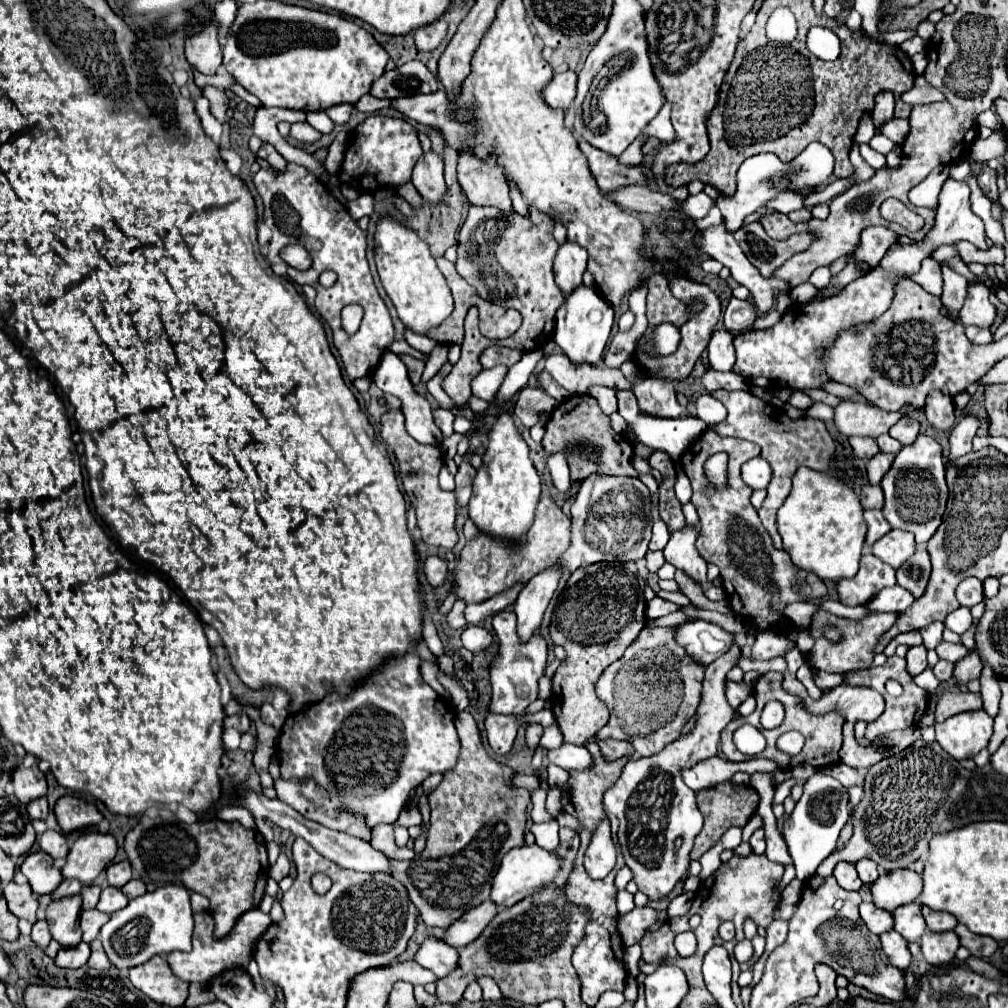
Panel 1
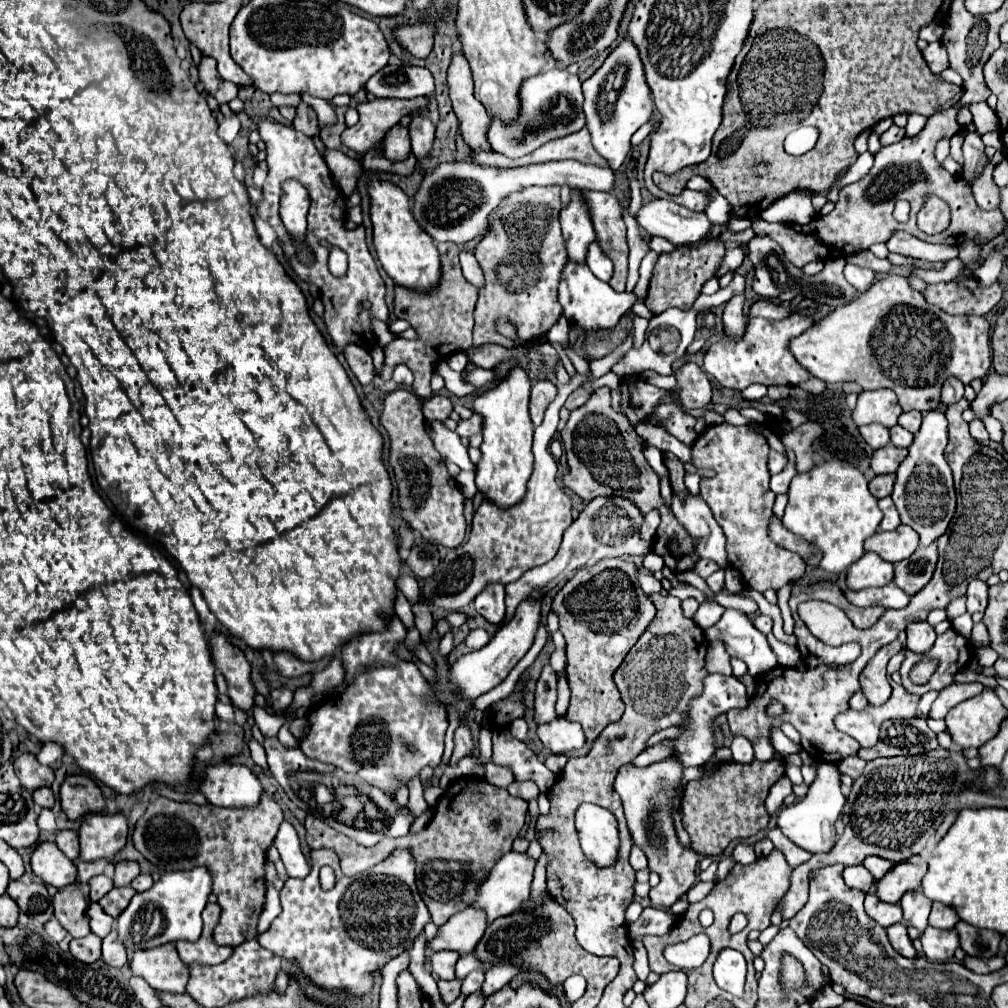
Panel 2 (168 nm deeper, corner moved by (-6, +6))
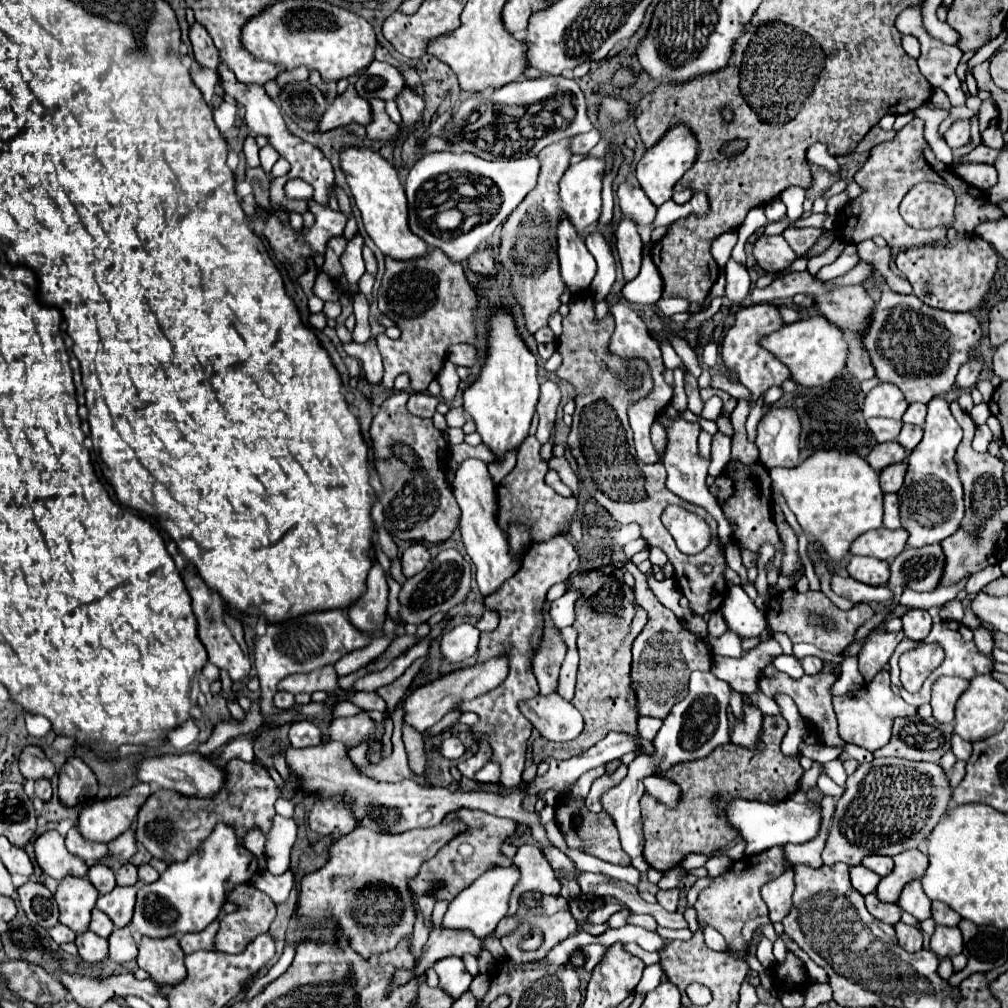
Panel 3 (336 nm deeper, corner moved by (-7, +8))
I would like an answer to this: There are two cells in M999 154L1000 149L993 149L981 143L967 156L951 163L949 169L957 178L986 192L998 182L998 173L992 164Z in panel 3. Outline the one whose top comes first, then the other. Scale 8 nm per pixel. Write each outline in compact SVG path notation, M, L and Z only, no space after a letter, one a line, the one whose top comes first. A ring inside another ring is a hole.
M981 143L980 146L971 150L967 156L955 160L954 164L963 165L965 163L985 163L992 165L995 162L995 159L999 157L999 154L1000 149L993 149Z
M951 163L949 169L954 175L966 183L986 192L998 182L998 173L993 165L985 163L965 163L956 165Z

